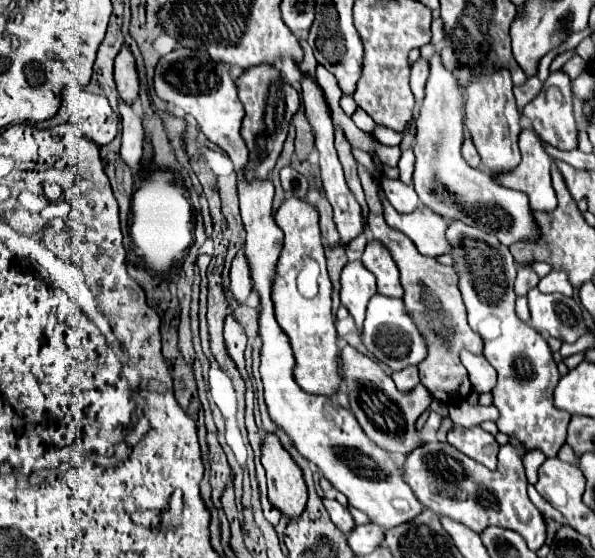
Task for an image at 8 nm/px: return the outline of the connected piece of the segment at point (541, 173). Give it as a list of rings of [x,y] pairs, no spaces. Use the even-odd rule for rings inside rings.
[[[521,130],[519,134],[519,148],[521,148],[521,164],[501,174],[497,180],[515,190],[523,190],[529,194],[531,208],[537,212],[553,212],[557,208],[557,196],[551,184],[551,170],[549,170],[549,154],[543,150],[539,136],[533,130]]]

